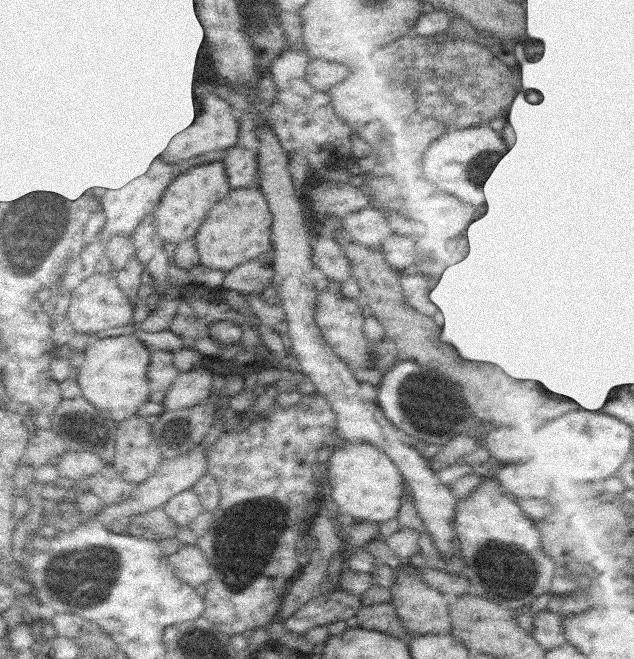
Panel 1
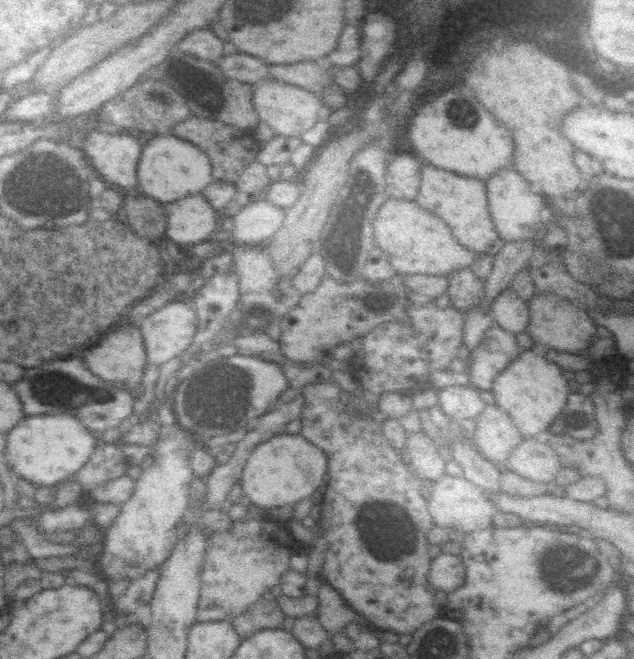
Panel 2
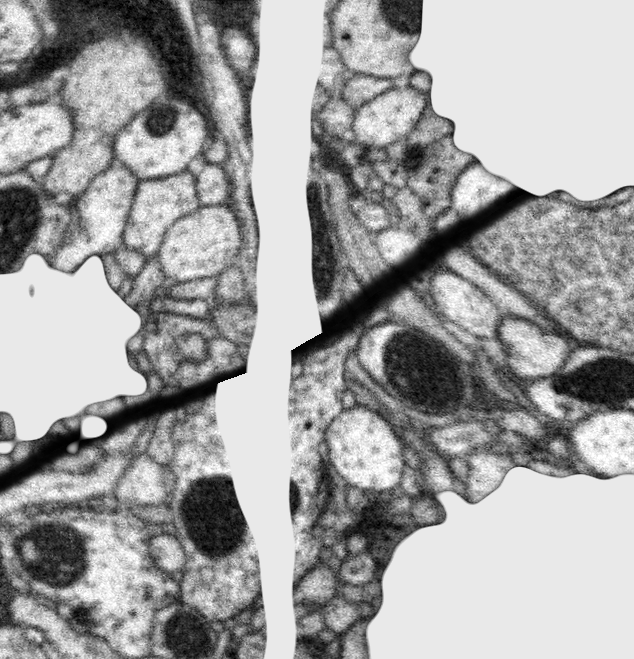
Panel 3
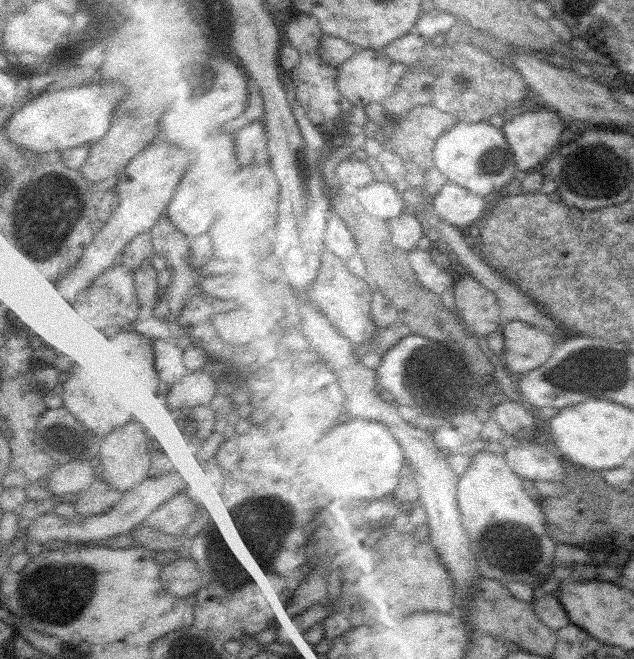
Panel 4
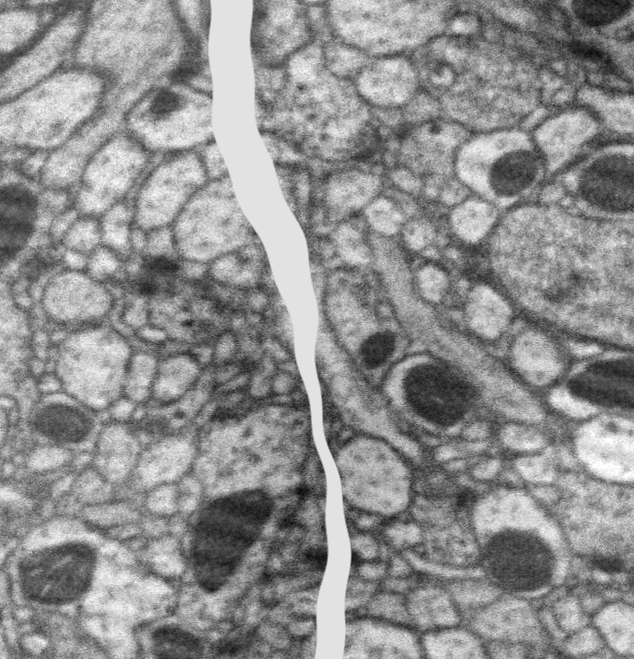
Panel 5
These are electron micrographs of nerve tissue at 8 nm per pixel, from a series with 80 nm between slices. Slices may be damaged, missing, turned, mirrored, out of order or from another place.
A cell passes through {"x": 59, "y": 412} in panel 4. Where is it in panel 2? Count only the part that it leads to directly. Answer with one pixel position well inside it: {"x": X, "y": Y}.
{"x": 577, "y": 421}

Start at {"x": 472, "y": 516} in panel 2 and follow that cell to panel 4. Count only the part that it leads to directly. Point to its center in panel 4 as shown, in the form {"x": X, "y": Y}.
{"x": 174, "y": 516}

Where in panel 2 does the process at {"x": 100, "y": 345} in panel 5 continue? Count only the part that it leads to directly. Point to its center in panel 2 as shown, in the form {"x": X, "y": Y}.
{"x": 531, "y": 390}

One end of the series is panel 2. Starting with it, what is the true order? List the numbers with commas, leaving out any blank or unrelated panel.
2, 3, 4, 1, 5

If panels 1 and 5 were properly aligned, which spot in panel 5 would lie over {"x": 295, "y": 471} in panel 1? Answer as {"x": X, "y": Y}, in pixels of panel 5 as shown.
{"x": 284, "y": 465}

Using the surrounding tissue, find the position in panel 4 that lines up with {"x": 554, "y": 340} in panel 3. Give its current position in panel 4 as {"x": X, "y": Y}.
{"x": 544, "y": 333}

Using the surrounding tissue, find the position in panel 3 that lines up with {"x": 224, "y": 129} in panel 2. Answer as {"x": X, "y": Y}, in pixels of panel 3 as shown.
{"x": 440, "y": 148}

